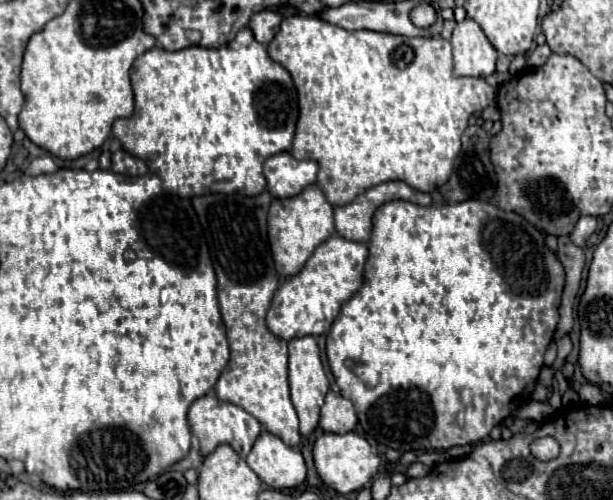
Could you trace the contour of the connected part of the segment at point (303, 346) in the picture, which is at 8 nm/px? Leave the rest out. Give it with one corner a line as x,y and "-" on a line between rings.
299,337
288,342
288,380
291,387
291,401
299,415
301,435
309,435
315,431
319,423
320,409
324,403
325,393
329,391
329,379
325,375
319,347
313,337

